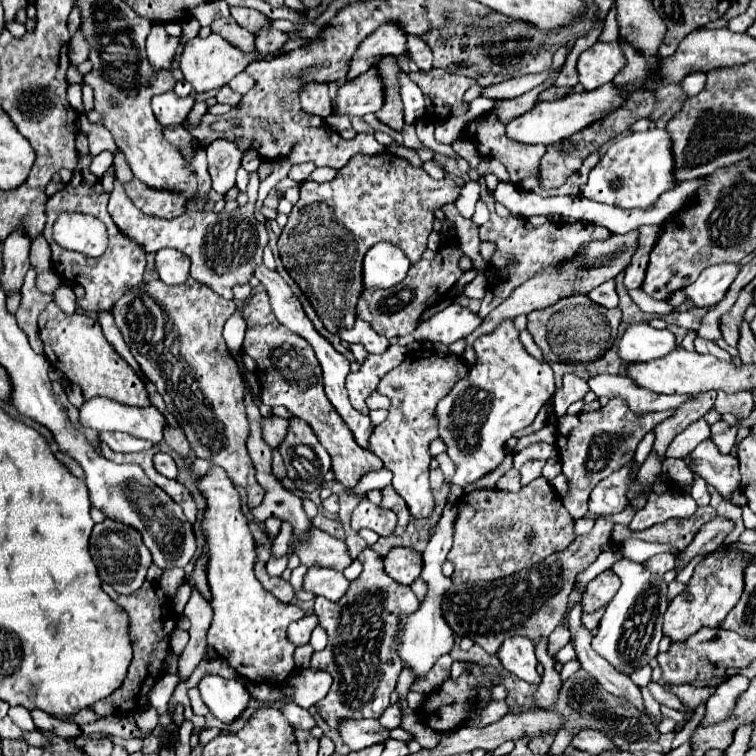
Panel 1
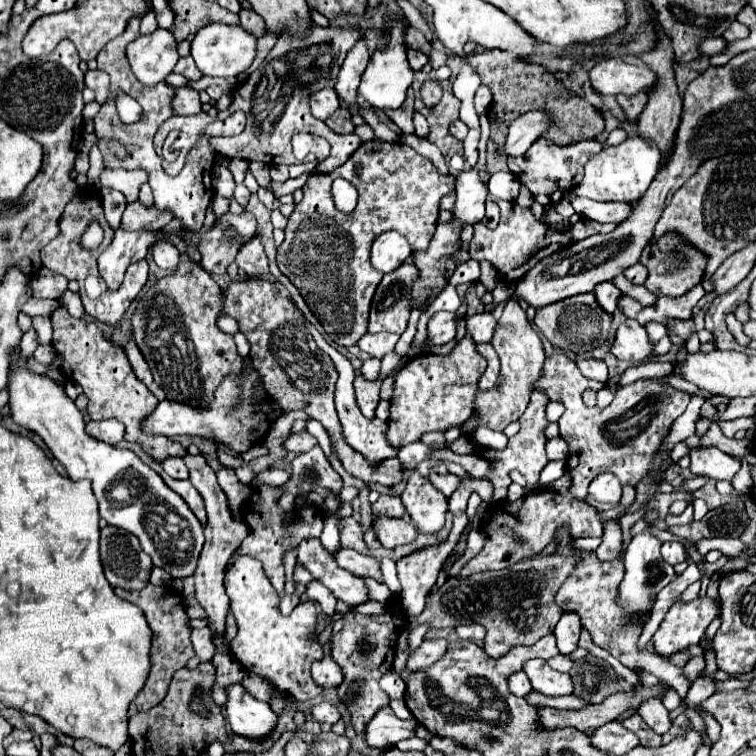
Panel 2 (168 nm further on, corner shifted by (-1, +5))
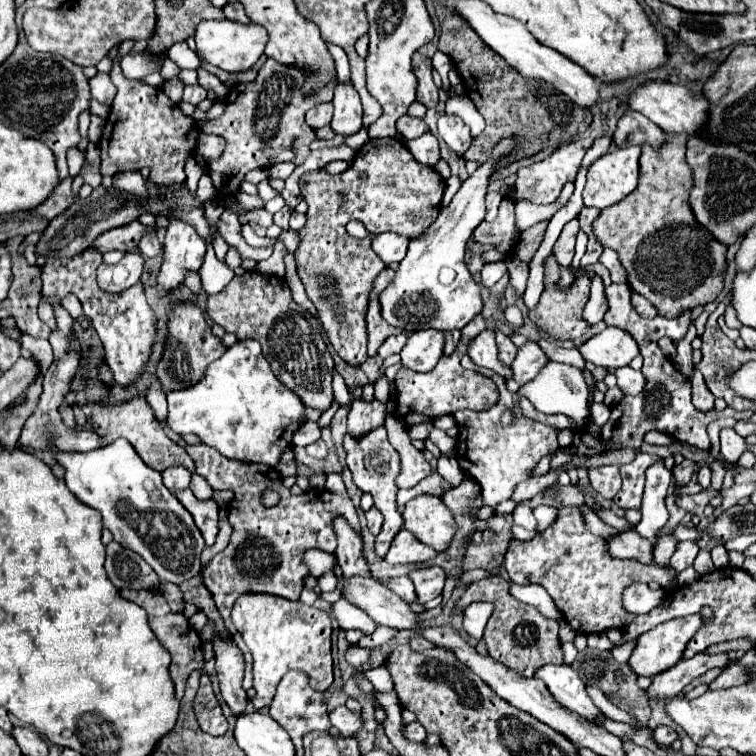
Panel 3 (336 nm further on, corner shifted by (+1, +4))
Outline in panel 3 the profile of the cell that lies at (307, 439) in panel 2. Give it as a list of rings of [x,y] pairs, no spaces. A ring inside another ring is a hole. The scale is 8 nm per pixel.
[[[318,440],[318,442],[310,444],[310,446],[306,448],[306,452],[308,452],[312,458],[318,458],[318,460],[324,460],[324,458],[328,456],[328,448],[326,448],[324,440]]]

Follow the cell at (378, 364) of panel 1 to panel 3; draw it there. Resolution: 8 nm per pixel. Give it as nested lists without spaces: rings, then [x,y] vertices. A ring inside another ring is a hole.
[[[354,400],[352,410],[348,414],[348,434],[354,440],[360,440],[374,428],[384,426],[384,420],[386,420],[386,406],[382,402]]]

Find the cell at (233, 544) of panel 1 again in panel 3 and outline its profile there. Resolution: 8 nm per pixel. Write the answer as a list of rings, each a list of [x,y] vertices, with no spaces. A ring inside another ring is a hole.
[[[244,594],[232,610],[232,624],[242,634],[246,646],[254,656],[254,688],[256,696],[250,700],[254,710],[268,708],[274,690],[282,676],[290,670],[304,670],[310,676],[314,690],[324,692],[332,686],[332,656],[330,656],[330,614],[314,610],[302,602],[274,598],[270,594]]]

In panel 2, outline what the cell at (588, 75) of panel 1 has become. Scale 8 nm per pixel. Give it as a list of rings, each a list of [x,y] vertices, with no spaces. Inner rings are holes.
[[[636,55],[606,57],[590,69],[590,83],[602,95],[636,95],[654,85],[654,73]]]

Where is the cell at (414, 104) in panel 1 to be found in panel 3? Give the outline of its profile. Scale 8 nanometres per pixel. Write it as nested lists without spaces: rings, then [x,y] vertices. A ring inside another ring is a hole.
[[[428,132],[424,136],[420,136],[418,140],[412,140],[412,142],[406,142],[406,148],[412,152],[412,156],[424,164],[424,166],[430,166],[434,168],[440,160],[440,150],[438,150],[438,140]]]

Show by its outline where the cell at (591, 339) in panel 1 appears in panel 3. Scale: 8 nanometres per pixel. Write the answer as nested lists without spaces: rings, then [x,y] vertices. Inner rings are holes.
[[[550,254],[544,260],[544,292],[542,292],[536,308],[530,310],[530,320],[538,328],[546,330],[550,336],[554,336],[558,340],[574,340],[590,330],[590,326],[582,318],[582,310],[584,310],[584,306],[588,302],[588,294],[590,294],[590,280],[586,274],[580,274],[578,278],[574,278],[574,284],[568,288],[560,288],[558,280],[560,280],[560,266],[558,266],[554,254]]]

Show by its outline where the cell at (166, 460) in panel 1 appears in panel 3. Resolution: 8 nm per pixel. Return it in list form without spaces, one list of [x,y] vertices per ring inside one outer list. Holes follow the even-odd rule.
[[[172,466],[172,468],[166,468],[164,472],[162,472],[162,478],[164,478],[164,486],[172,492],[172,494],[176,494],[176,492],[180,492],[180,490],[186,490],[188,486],[190,486],[190,472],[186,470],[186,468],[182,468],[182,466]]]

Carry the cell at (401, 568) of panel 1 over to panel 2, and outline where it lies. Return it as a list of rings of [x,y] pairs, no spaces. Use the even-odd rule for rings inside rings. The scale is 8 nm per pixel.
[[[462,513],[460,517],[454,517],[454,525],[452,525],[452,531],[448,535],[446,541],[438,543],[438,545],[428,545],[428,547],[422,547],[402,559],[398,559],[396,567],[398,567],[398,579],[400,579],[400,585],[402,585],[402,593],[400,593],[400,599],[402,599],[402,607],[406,611],[408,617],[418,617],[424,609],[424,603],[426,603],[426,595],[430,593],[430,589],[434,587],[436,583],[436,577],[438,577],[438,571],[444,563],[444,559],[450,555],[450,551],[454,549],[460,533],[464,531],[468,519],[466,519],[466,513]]]

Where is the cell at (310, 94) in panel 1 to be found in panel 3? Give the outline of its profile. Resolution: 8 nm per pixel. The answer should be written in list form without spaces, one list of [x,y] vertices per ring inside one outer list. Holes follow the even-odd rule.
[[[322,104],[322,106],[316,106],[314,110],[306,112],[306,122],[312,128],[328,126],[330,118],[332,118],[332,104]]]

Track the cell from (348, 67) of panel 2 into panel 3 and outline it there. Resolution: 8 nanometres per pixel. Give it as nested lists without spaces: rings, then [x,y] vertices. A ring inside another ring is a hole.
[[[338,84],[338,90],[334,90],[334,118],[330,122],[330,128],[334,134],[340,136],[352,136],[362,128],[362,104],[360,96],[354,90],[352,84]]]

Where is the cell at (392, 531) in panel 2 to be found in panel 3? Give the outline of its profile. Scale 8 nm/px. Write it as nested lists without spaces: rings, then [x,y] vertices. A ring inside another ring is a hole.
[[[402,530],[402,534],[398,534],[398,538],[394,538],[394,546],[390,546],[384,560],[388,564],[414,564],[414,562],[432,560],[432,558],[436,558],[436,554],[438,554],[436,550],[418,542],[408,530]]]

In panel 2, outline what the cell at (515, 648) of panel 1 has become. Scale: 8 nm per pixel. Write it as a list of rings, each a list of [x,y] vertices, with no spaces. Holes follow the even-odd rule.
[[[544,659],[524,661],[522,671],[528,675],[532,687],[544,695],[570,695],[572,693],[570,675],[554,671]]]

